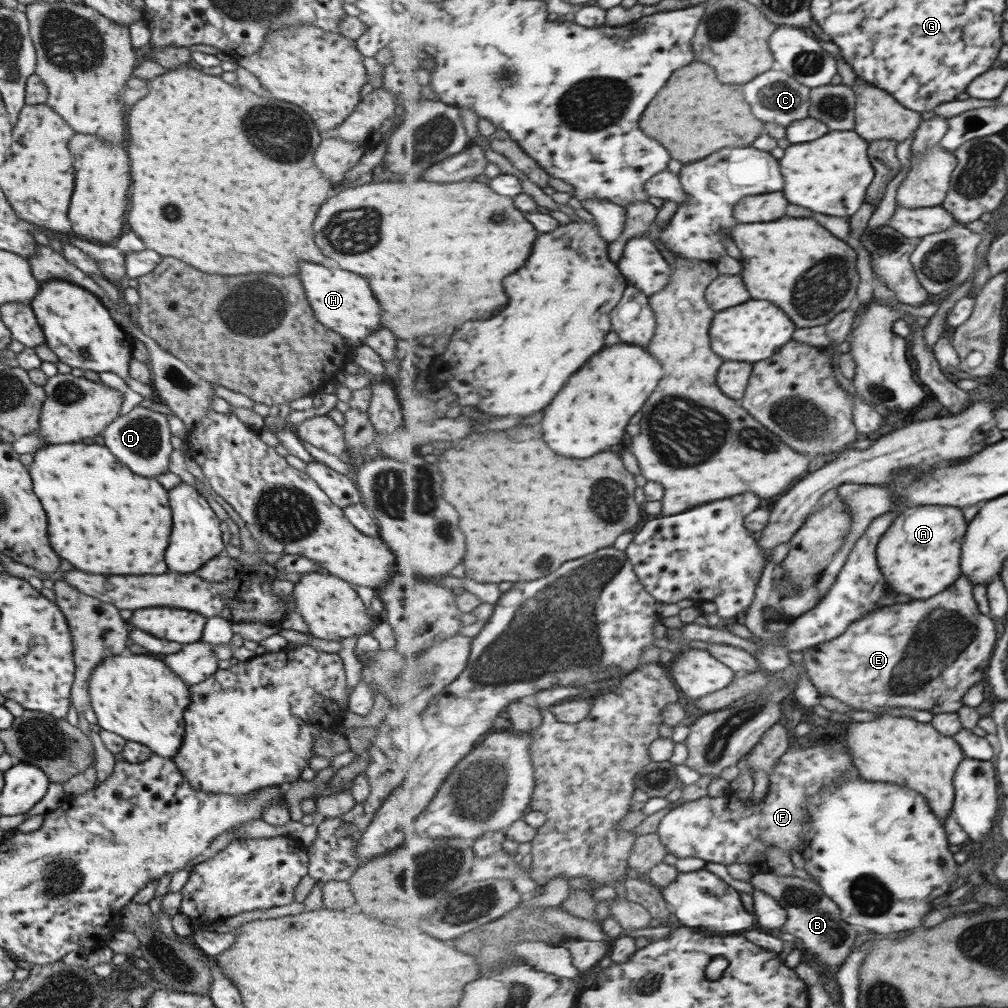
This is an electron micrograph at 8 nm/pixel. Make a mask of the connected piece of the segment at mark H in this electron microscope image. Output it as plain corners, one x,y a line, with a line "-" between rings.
301,262
299,278
305,298
309,298
309,306
316,321
340,334
351,342
362,342
368,334
379,328
379,306
377,300
369,292
369,284
351,272
339,268
325,268
311,262

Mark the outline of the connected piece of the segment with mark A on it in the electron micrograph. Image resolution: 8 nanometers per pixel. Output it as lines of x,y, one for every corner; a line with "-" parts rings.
917,506
905,510
887,530
877,550
889,586
913,598
931,598
961,576
961,546
967,534
963,510
949,506

